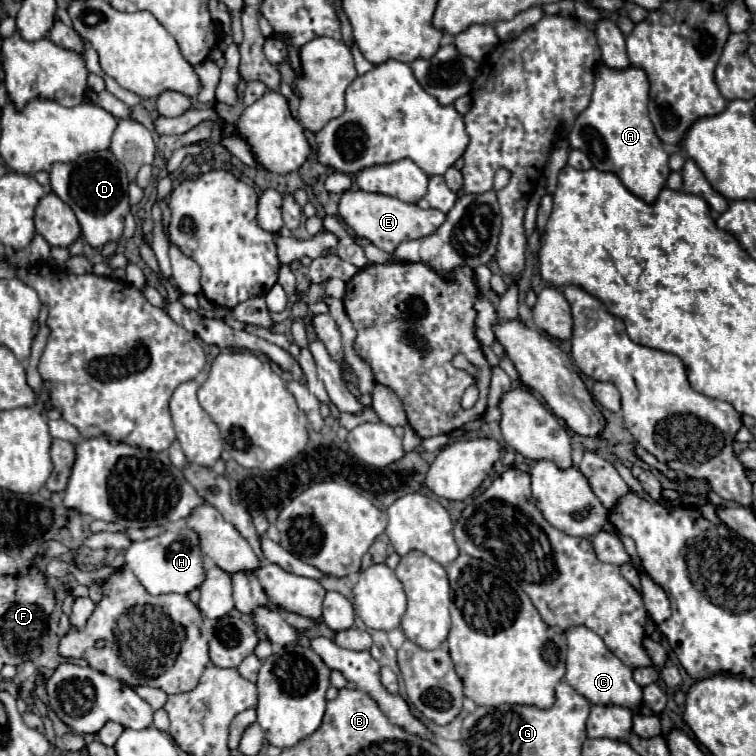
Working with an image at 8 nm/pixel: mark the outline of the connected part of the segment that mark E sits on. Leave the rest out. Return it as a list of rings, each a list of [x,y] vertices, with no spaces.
[[[344,191],[338,203],[338,213],[344,223],[354,229],[356,235],[370,239],[378,249],[386,253],[394,253],[398,243],[408,239],[420,239],[434,233],[444,221],[446,215],[438,209],[420,209],[418,205],[404,203],[396,197],[388,197],[382,193],[366,193],[366,191]]]

